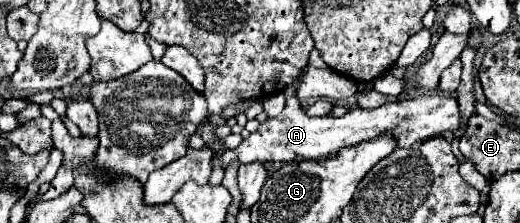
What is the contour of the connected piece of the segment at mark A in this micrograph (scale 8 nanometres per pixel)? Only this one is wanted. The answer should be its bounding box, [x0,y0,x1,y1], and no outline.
[212,80,460,168]

